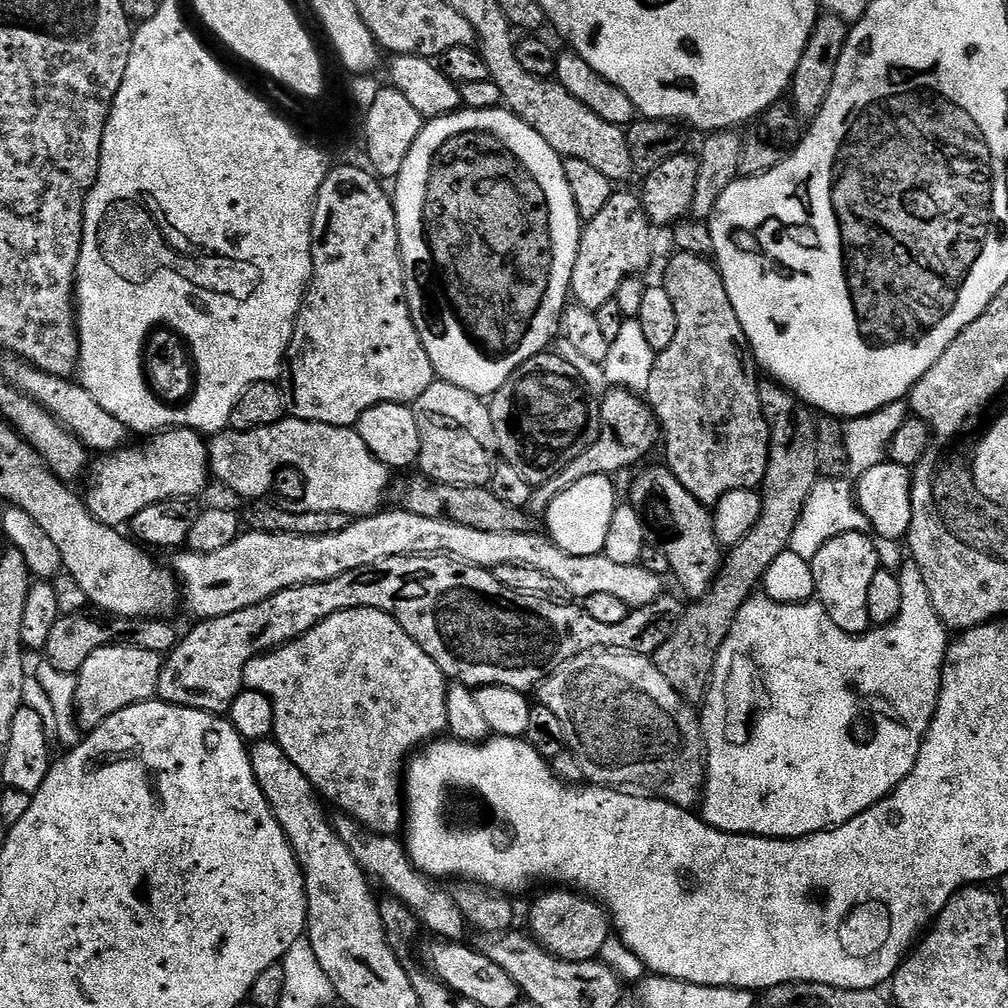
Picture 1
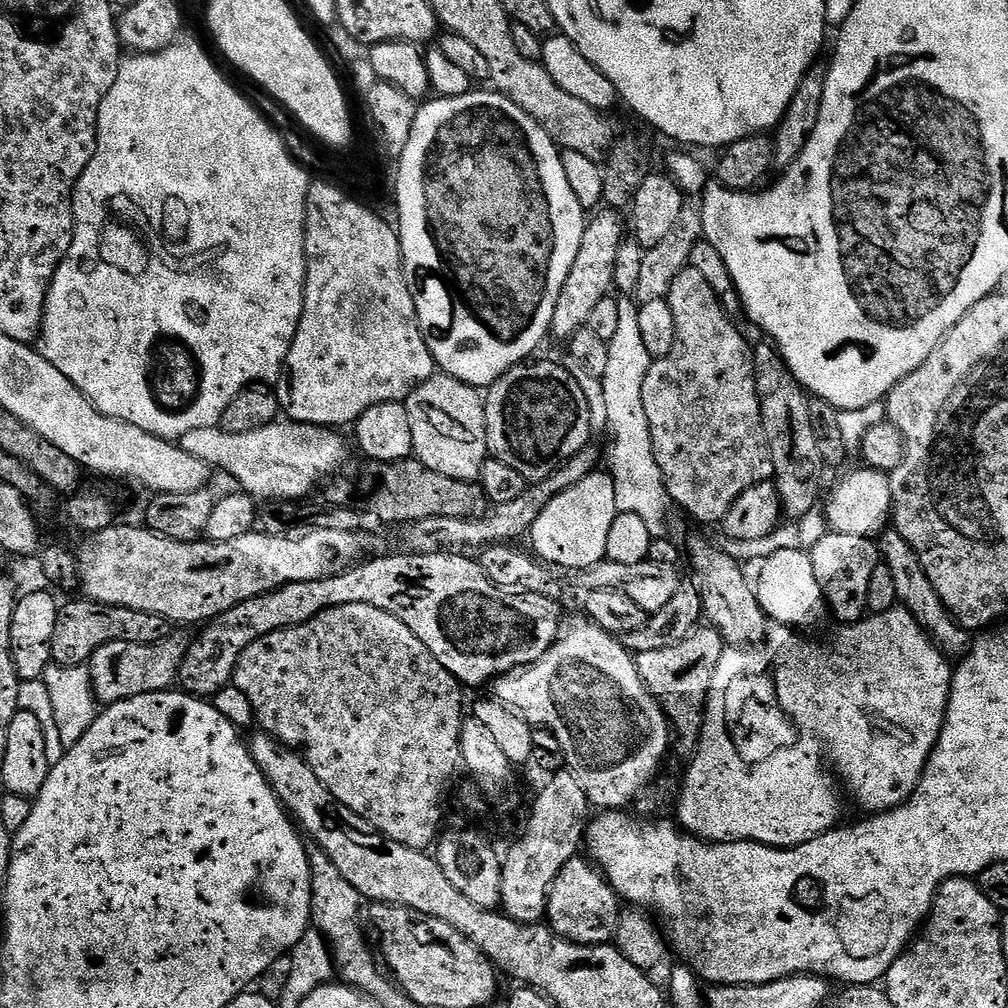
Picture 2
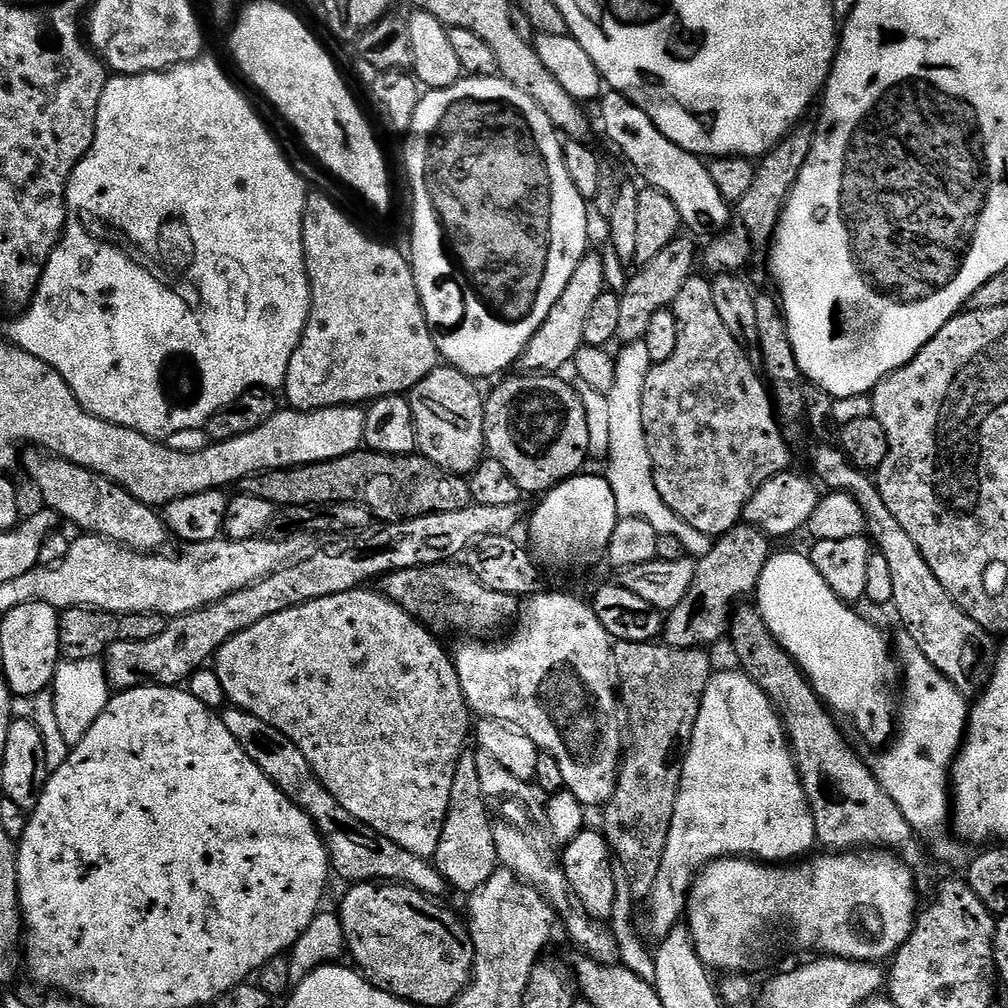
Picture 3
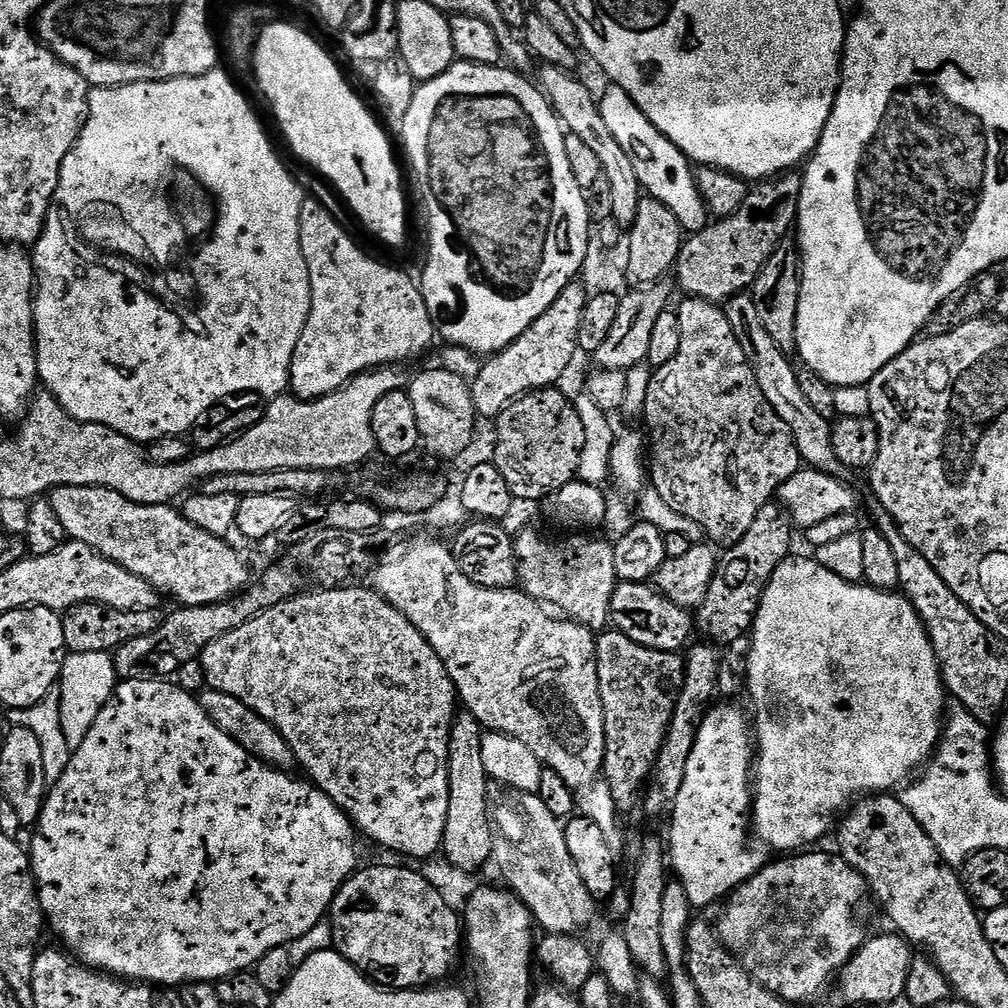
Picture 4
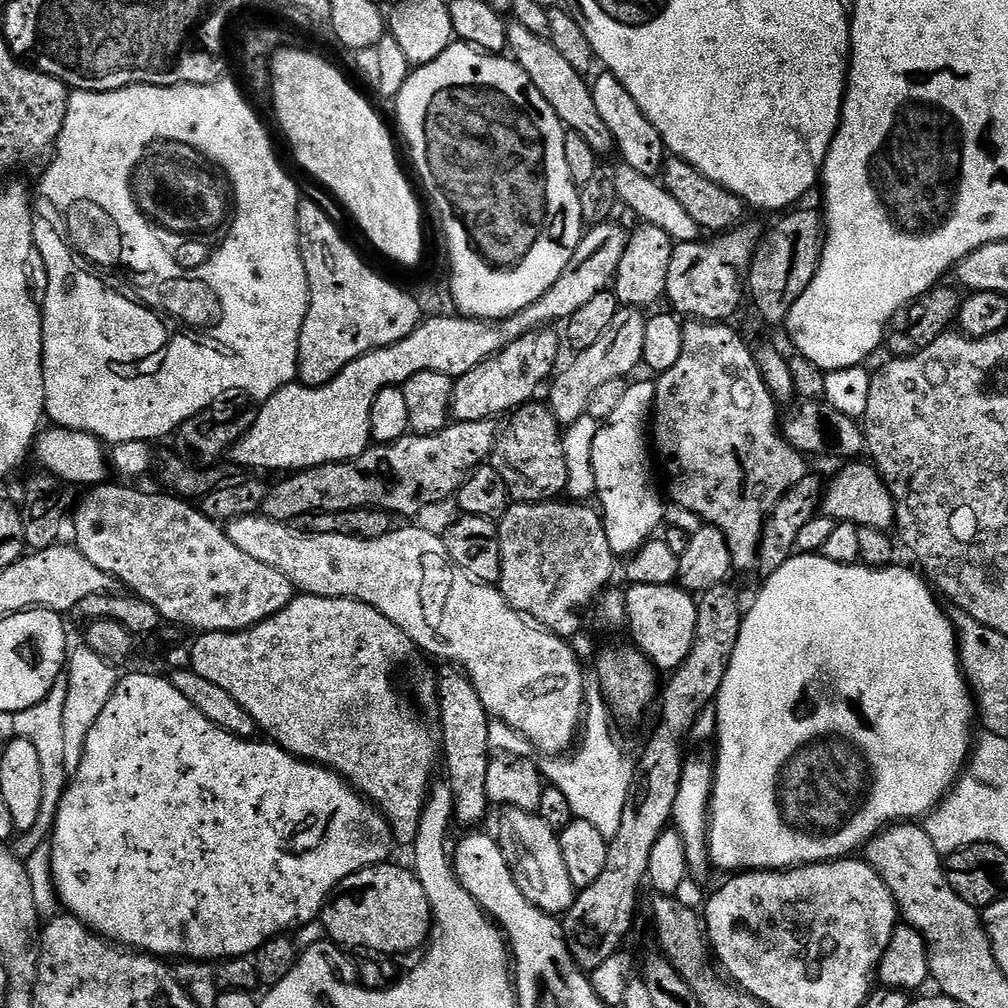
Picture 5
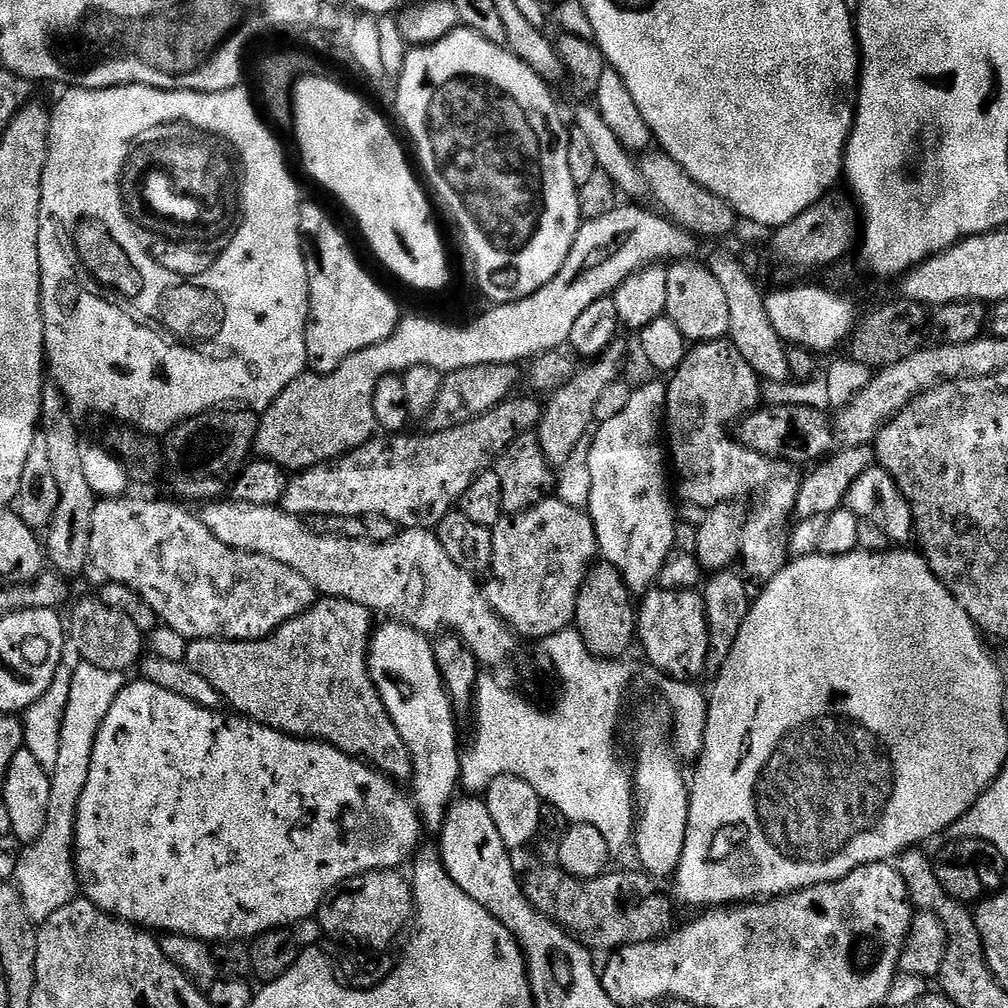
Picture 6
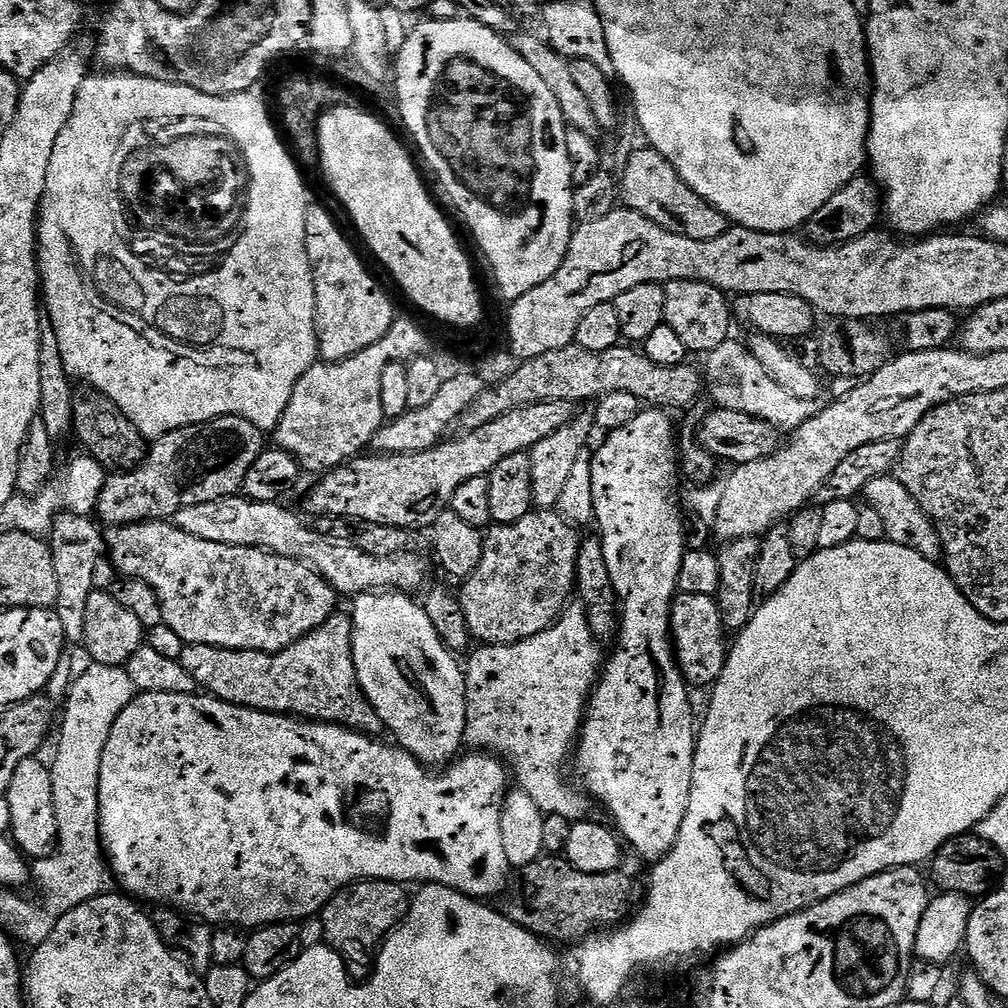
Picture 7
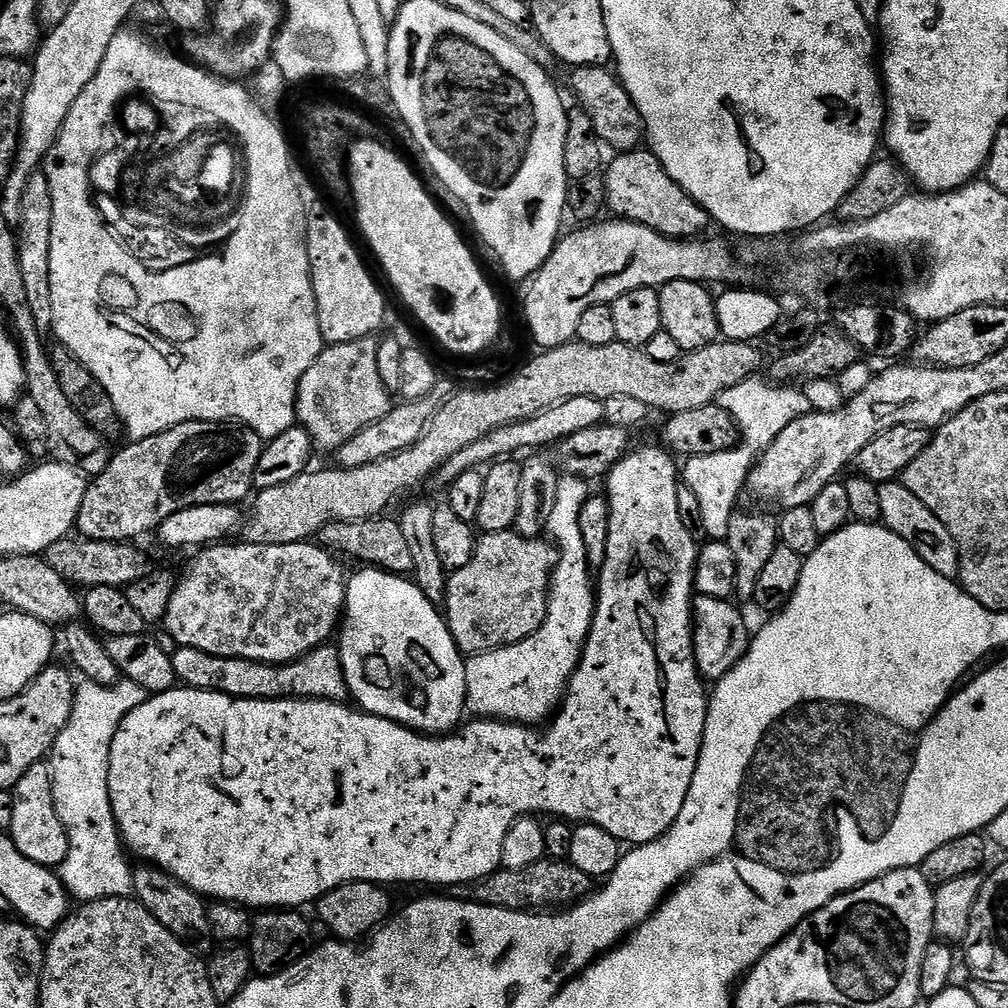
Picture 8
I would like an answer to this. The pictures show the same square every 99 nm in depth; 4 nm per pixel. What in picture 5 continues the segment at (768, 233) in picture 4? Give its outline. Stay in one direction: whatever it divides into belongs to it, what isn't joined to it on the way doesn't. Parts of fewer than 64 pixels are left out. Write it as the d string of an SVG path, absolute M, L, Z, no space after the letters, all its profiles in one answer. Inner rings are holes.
M733 230L717 235L711 244L706 239L676 244L670 258L670 275L666 277L666 300L673 313L684 318L728 322L746 300L746 284L741 270L752 262L757 241L745 230ZM740 268L740 272L738 269Z

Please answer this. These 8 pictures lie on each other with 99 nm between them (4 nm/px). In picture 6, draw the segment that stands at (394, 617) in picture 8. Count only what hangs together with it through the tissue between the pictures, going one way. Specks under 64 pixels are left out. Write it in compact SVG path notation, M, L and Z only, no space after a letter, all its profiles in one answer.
M384 622L372 634L372 643L368 650L368 672L372 675L374 686L398 730L402 734L402 742L406 742L408 752L412 756L412 774L410 777L411 793L414 795L420 814L421 825L433 834L439 833L448 816L448 809L457 799L460 784L460 757L462 743L456 733L458 717L452 709L452 700L448 697L448 686L444 683L444 675L440 673L438 662L434 658L432 640L408 624Z

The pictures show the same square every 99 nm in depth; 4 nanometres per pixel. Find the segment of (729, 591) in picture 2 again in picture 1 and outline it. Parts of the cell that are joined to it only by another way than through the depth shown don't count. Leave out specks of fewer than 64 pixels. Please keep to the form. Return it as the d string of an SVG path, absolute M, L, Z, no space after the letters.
M658 464L658 466L644 469L635 478L630 488L629 503L633 507L645 507L644 504L649 500L650 492L658 494L664 500L674 530L671 538L666 542L663 541L662 544L666 560L670 564L671 577L678 582L681 588L679 591L687 599L700 599L708 592L709 585L716 579L724 557L722 546L712 524L711 513L707 505L699 503L686 490L682 482L674 477L667 465Z

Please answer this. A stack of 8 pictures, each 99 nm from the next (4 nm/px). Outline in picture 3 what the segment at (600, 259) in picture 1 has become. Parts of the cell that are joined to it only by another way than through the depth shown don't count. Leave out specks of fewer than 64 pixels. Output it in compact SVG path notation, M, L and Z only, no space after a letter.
M586 254L582 262L578 262L578 270L570 274L570 282L566 282L566 290L562 290L562 298L554 302L546 322L538 326L534 338L526 346L522 357L522 364L525 364L527 371L532 374L556 374L567 369L571 365L574 354L585 347L584 330L586 317L592 304L598 299L598 294L606 291L603 276L603 262L599 255Z

